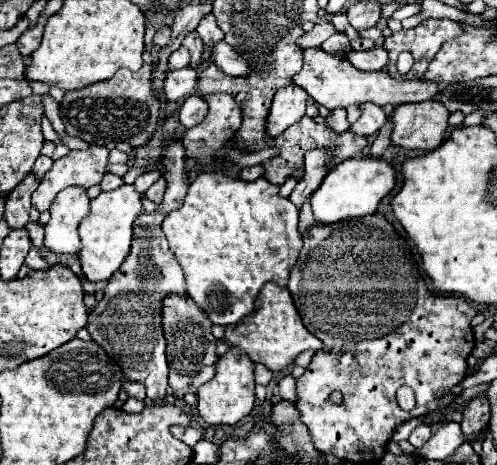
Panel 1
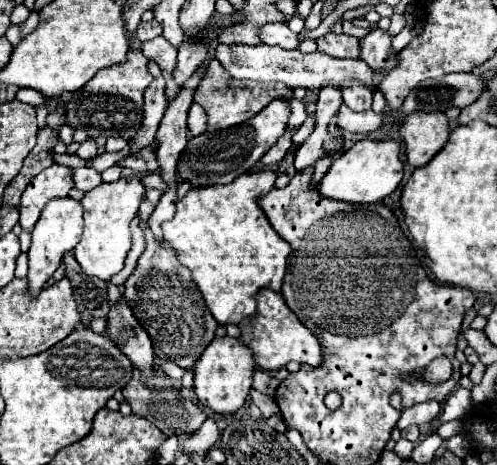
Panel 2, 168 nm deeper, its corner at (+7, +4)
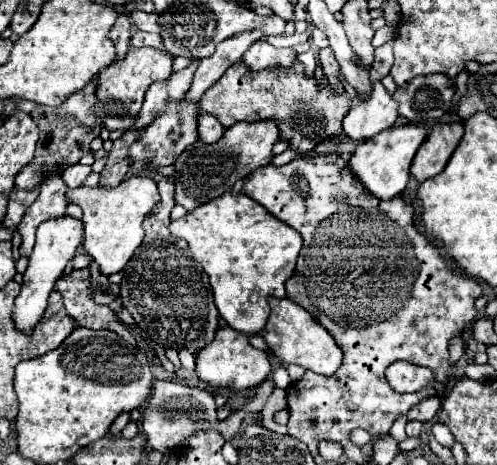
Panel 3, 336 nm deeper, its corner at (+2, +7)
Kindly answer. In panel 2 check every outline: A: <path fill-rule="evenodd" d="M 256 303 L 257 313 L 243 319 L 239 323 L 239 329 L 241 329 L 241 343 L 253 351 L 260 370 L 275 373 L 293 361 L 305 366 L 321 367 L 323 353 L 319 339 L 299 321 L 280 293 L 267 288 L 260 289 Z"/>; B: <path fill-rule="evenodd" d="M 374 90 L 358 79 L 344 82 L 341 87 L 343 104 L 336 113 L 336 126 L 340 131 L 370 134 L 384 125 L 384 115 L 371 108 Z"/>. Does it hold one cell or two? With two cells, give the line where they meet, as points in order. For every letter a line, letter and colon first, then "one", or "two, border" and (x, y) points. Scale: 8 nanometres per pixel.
A: one
B: two, border (343, 104), (357, 111), (370, 108)

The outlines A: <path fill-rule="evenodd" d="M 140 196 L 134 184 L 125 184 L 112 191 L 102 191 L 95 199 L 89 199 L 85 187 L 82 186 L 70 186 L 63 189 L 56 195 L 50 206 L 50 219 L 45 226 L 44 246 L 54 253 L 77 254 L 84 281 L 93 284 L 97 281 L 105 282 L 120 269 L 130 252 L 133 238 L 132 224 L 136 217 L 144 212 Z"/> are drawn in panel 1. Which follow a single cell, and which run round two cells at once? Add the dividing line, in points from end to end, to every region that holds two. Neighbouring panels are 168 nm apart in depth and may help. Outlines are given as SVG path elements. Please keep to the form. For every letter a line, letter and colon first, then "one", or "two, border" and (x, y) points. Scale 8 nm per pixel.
A: two, border (91, 199), (87, 214), (77, 226), (80, 239), (80, 249), (77, 253)

